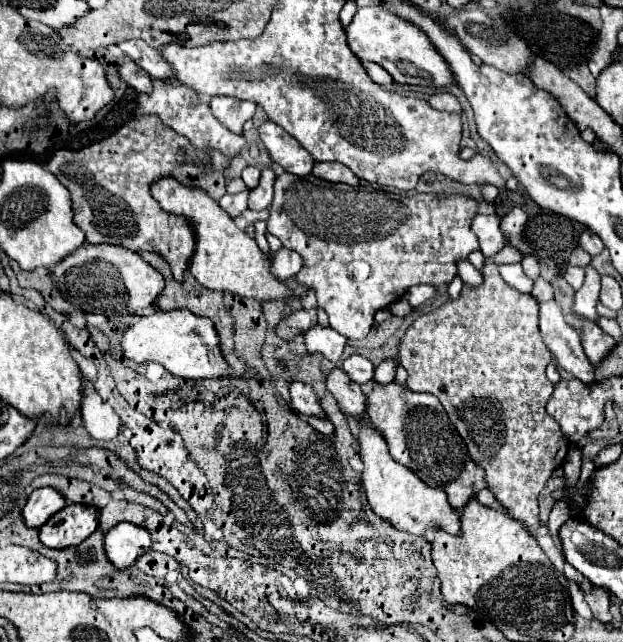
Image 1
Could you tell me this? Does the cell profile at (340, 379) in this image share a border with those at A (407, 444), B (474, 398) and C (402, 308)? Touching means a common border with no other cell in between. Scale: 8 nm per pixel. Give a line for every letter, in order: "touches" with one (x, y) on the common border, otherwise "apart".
A: touches (365, 406)
B: apart
C: apart

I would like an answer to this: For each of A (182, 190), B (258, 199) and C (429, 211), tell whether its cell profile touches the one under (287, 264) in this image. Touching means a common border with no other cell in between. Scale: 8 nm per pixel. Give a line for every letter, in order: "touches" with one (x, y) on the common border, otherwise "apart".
A: touches (271, 272)
B: apart
C: touches (299, 256)

